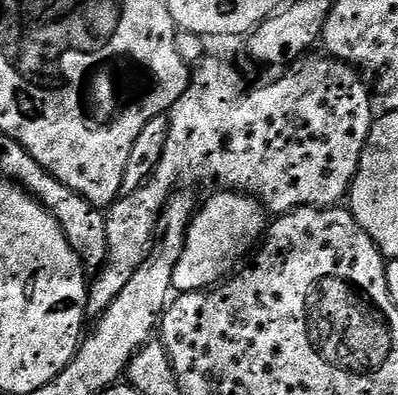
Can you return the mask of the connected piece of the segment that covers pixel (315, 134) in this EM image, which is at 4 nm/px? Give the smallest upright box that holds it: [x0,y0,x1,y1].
[88,56,374,316]

